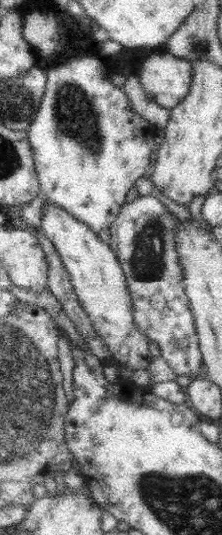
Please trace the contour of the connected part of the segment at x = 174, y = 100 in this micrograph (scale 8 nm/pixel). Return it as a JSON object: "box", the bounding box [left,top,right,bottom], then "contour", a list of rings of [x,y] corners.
{"box":[141,51,194,111],"contour":[[[166,51],[146,58],[141,77],[146,92],[171,111],[180,106],[194,89],[193,63]]]}

